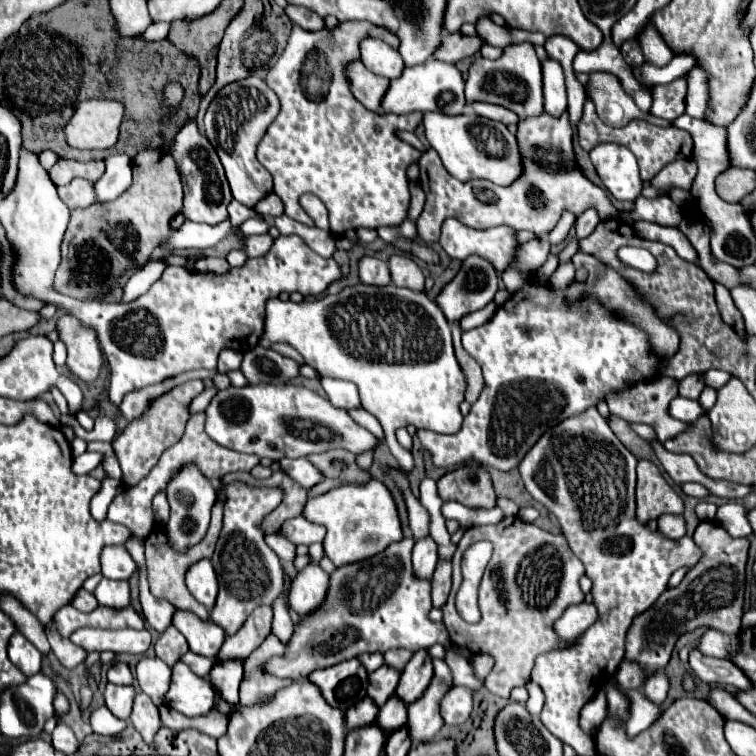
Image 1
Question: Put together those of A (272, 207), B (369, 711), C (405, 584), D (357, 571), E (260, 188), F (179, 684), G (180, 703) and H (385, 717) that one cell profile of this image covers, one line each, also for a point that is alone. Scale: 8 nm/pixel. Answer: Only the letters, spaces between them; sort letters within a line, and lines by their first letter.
A
B
C D
E
F G
H

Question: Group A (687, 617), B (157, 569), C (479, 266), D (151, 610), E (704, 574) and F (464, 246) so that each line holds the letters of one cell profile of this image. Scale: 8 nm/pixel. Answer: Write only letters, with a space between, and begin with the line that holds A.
A E
B
C
D
F

